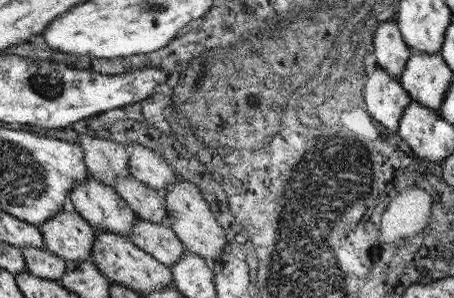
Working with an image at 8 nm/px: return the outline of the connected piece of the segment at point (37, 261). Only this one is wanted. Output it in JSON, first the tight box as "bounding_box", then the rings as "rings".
{"bounding_box":[20,246,68,282],"rings":[[[24,246],[20,248],[20,252],[22,252],[22,258],[26,260],[26,270],[32,272],[32,276],[60,282],[60,278],[68,272],[66,264],[60,258],[56,258],[52,252],[48,252],[46,248]]]}

